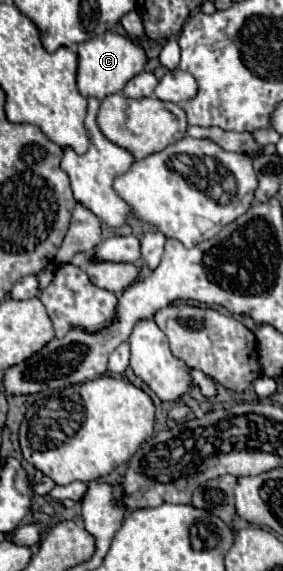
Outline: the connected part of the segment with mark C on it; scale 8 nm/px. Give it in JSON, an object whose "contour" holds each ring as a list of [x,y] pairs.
{"contour":[[[108,31],[100,37],[80,43],[76,53],[78,53],[78,71],[76,71],[78,91],[84,97],[96,97],[100,101],[112,93],[120,93],[132,77],[144,71],[144,65],[146,65],[144,49],[136,41],[122,37],[114,31]]]}

